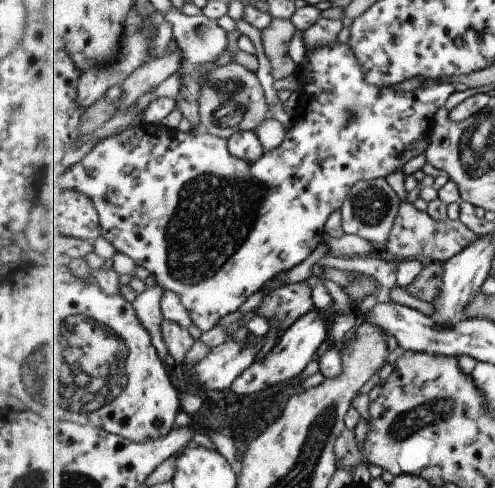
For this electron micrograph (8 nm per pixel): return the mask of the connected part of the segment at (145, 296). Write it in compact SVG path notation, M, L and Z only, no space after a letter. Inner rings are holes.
M156 284L153 288L145 289L133 301L137 316L143 326L147 328L147 332L151 335L153 344L163 361L167 360L167 356L169 356L162 328L165 318L161 302L165 292L166 290L163 286Z

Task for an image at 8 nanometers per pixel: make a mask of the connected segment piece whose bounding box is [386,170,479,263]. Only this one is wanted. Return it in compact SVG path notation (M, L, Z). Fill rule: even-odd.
M397 170L387 176L387 182L400 194L402 198L399 206L399 214L395 221L394 228L389 236L389 243L386 247L386 254L393 258L404 259L421 259L429 262L437 261L446 263L449 259L454 258L459 252L465 250L471 242L475 242L479 235L475 234L471 228L459 220L449 219L447 222L437 222L433 220L427 212L421 212L413 206L413 202L407 202L407 191L403 187L405 184L405 174L402 170Z

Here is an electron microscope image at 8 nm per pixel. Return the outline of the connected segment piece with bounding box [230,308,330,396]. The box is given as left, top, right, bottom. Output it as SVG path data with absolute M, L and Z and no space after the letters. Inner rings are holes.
M314 308L311 312L302 316L287 331L279 334L277 342L267 352L265 359L246 368L236 378L230 389L237 394L241 394L241 396L248 396L299 377L301 372L309 366L309 362L313 362L313 359L316 358L315 352L321 348L321 344L329 338L329 329L330 322L327 317Z

